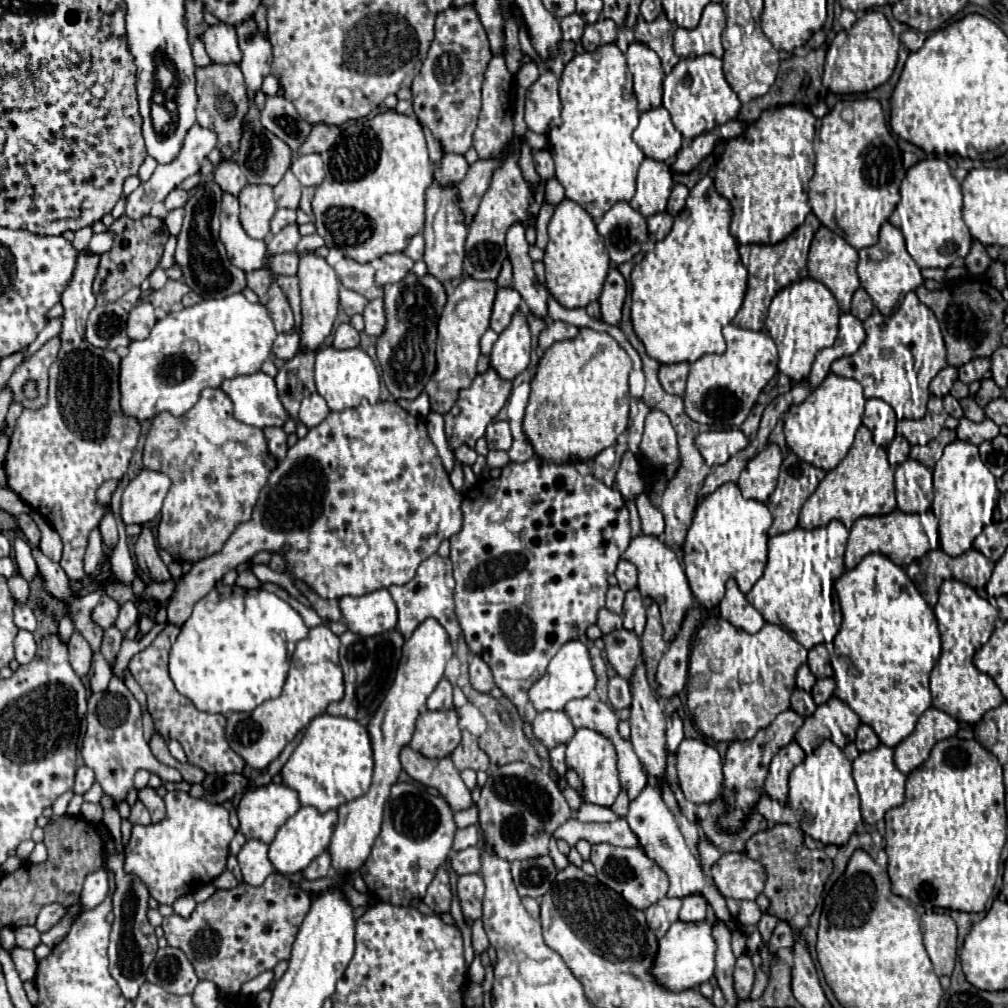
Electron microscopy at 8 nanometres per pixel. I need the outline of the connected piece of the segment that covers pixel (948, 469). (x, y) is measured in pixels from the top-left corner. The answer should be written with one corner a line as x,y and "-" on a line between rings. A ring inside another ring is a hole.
956,440
944,448
942,458
934,466
932,510
940,522
940,546
948,556
958,556
972,548
976,536
992,522
1000,496
996,482
996,477
980,460
976,444

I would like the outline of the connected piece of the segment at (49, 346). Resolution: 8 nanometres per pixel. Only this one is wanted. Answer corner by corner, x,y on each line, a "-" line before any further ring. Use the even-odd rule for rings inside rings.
52,338
30,360
22,362
14,370
12,378
8,380
8,386
14,392
14,398
20,400
24,408
42,408
44,406
46,390
48,390
48,368
52,364
52,360
56,360
58,350
60,350
60,338
-
30,380
38,384
38,396
36,398
28,398
24,394
24,384

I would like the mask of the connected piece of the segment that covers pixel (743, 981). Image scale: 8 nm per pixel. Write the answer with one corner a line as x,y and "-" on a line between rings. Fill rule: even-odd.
740,956
736,960
736,968
734,968
734,992
738,1000
746,1000
750,996
754,984
754,966
750,962
750,956

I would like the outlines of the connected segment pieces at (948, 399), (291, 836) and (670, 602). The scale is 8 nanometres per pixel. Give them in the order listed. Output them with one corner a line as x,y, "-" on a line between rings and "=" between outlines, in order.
946,394
944,396
944,410
950,414
950,416
954,416
954,418
962,418
964,414
962,414
962,406
960,406
960,402
952,396
952,394
=
302,806
276,834
276,838
270,844
270,852
268,858
272,862
272,866
276,868
276,872
280,874
296,874
302,872
316,856
320,856
320,852
324,852
330,844
334,826
336,826
338,814
336,810
328,810
324,814
320,814
316,808
310,806
=
640,532
636,538
630,540
630,546
624,552
624,558
638,568
638,588
642,596
648,596
658,602
660,612
664,616
664,628
668,628
668,642
670,642
672,632
676,632
676,628
680,628
680,620
684,620
684,612
688,612
688,608
692,608
694,604
690,586
688,586
684,568
678,562
678,556
658,536
648,536

